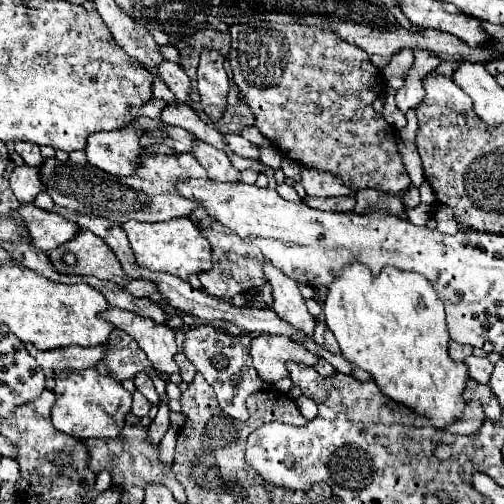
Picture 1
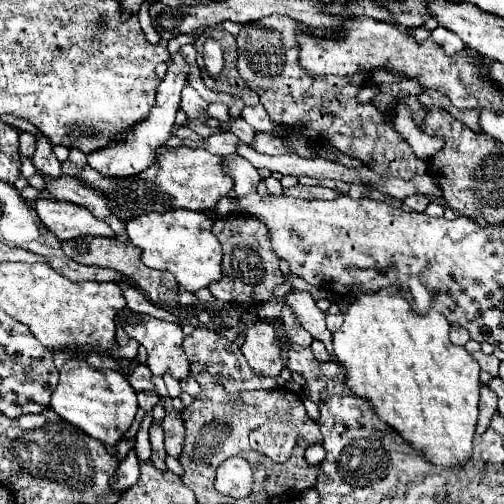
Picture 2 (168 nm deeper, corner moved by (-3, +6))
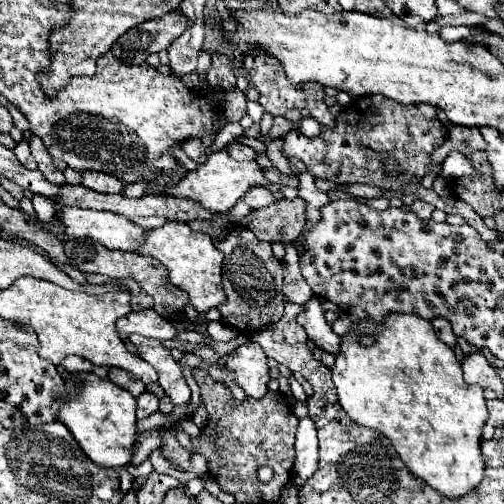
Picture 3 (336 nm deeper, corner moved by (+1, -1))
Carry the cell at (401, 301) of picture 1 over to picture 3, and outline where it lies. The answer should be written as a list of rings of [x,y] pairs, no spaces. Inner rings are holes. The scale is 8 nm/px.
[[[389,315],[385,319],[385,323],[377,325],[375,321],[367,319],[367,321],[361,321],[361,325],[353,327],[351,333],[343,335],[343,347],[341,347],[341,355],[335,359],[335,365],[331,369],[333,373],[333,383],[335,383],[335,389],[337,389],[337,395],[339,395],[339,403],[343,407],[343,411],[349,415],[351,421],[363,425],[363,427],[369,427],[369,429],[375,429],[375,431],[381,431],[395,447],[395,451],[399,453],[399,457],[403,459],[403,463],[407,465],[407,469],[417,475],[419,479],[423,479],[429,487],[433,487],[437,493],[441,493],[443,497],[447,499],[461,499],[465,497],[467,493],[471,493],[483,479],[483,471],[485,471],[485,459],[481,455],[481,433],[483,433],[483,423],[487,421],[487,405],[485,405],[485,395],[479,387],[475,385],[467,385],[463,381],[463,373],[461,373],[461,365],[459,361],[455,359],[455,353],[451,347],[447,347],[433,331],[433,325],[425,319],[419,319],[415,315]],[[357,329],[379,329],[377,333],[377,339],[371,347],[363,347],[359,341],[357,341]]]

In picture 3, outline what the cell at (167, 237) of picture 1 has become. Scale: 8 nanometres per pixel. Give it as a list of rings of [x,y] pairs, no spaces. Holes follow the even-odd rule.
[[[165,223],[161,229],[153,229],[147,233],[147,243],[139,247],[141,255],[151,255],[159,263],[169,269],[169,281],[189,293],[191,305],[199,313],[207,313],[209,309],[227,301],[223,285],[221,285],[221,265],[223,253],[213,245],[211,237],[199,231],[193,231],[187,223]]]

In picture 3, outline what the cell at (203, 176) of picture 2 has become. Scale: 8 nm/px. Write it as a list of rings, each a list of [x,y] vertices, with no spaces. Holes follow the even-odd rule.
[[[223,147],[221,151],[209,155],[205,165],[199,165],[197,171],[187,173],[181,179],[181,183],[171,187],[169,195],[189,197],[193,201],[199,201],[209,211],[227,213],[251,187],[265,187],[265,183],[267,183],[267,179],[257,161],[235,161],[227,155],[227,147]]]

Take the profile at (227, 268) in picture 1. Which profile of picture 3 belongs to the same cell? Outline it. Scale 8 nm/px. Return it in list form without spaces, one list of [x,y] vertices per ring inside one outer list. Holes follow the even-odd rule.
[[[233,227],[231,233],[215,241],[215,247],[225,253],[223,261],[223,289],[227,293],[227,303],[219,305],[225,323],[241,333],[259,331],[259,327],[277,323],[283,315],[283,267],[271,251],[271,243],[259,241],[249,229]]]

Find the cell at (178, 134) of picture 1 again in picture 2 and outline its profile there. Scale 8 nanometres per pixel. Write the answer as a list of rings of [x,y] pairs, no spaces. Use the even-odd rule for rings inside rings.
[[[217,132],[217,134],[201,140],[201,148],[205,148],[211,154],[219,154],[219,156],[233,154],[235,148],[237,148],[237,144],[239,144],[239,140],[231,132]]]

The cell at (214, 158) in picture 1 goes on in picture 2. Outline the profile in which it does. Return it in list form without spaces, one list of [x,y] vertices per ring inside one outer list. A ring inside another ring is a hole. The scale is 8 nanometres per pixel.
[[[223,156],[223,172],[227,172],[227,176],[231,176],[231,180],[235,182],[233,190],[237,196],[245,196],[249,192],[255,192],[261,176],[257,174],[257,170],[241,156]]]

